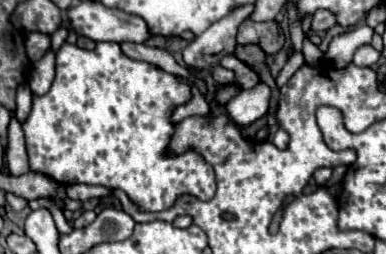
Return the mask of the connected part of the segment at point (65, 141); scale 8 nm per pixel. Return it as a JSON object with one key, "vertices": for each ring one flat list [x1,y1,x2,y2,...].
{"vertices":[[97,42,95,50,83,50,73,44,63,44,57,52,57,72,51,90,37,100,33,98,33,108,23,124,29,166,33,172,45,174,51,180,69,184,95,184,105,188,123,190,137,208,143,212,169,210,177,196,197,196,199,200,211,200,215,196,215,174,213,168,195,152,185,152,175,158,165,158,169,138,175,130,171,124,171,114,175,106,187,102,191,96,189,86,177,82,173,74,165,70,127,58,119,44]]}

